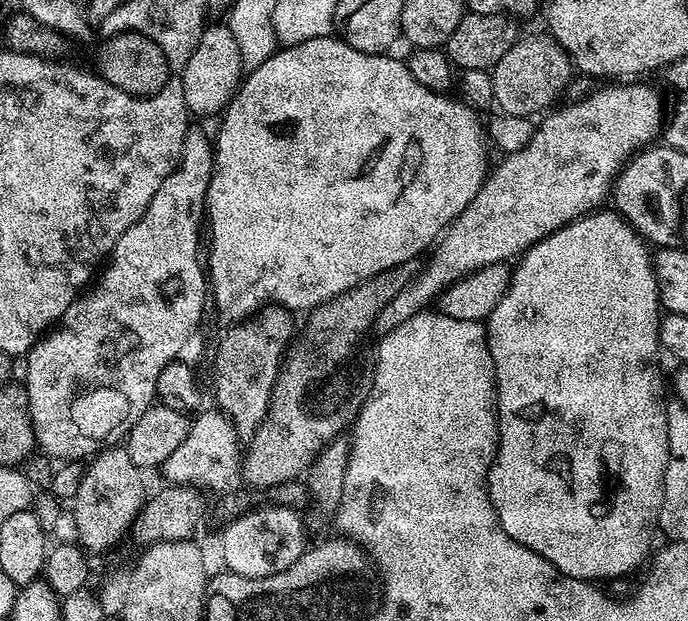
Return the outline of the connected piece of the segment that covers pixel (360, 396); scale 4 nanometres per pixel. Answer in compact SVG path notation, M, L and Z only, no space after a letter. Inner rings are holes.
M408 260L405 264L394 266L390 270L382 270L374 278L364 280L349 292L327 300L324 304L311 309L306 319L314 327L301 338L300 344L293 343L290 355L281 363L280 372L272 387L272 397L268 407L268 419L260 424L255 435L247 443L248 454L242 458L242 476L245 481L257 484L260 488L272 488L275 484L284 484L296 475L307 473L316 455L326 447L335 436L341 435L355 421L360 407L366 399L366 380L356 376L356 368L348 364L352 356L352 347L359 342L372 326L372 319L398 295L398 290L406 286L416 277L418 264L416 260Z

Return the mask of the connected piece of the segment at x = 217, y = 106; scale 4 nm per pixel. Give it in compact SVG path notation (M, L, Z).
M209 23L198 38L198 46L190 54L184 68L179 69L178 79L189 113L196 116L212 116L223 113L228 103L236 97L242 77L245 75L242 55L227 23Z

